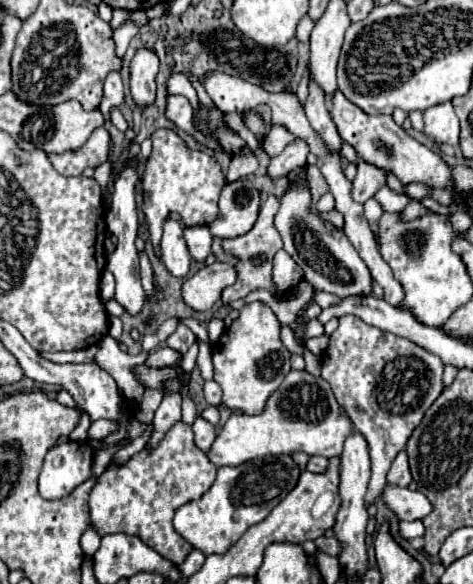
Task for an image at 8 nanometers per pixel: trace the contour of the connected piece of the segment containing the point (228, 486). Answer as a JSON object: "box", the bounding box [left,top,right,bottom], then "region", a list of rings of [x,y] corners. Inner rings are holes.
{"box":[174,455,302,555],"region":[[[282,455],[282,457],[256,457],[252,461],[246,461],[238,467],[220,467],[214,485],[210,487],[208,493],[204,493],[200,499],[186,503],[184,507],[180,507],[174,515],[174,529],[190,543],[194,545],[198,551],[202,551],[204,555],[210,553],[226,553],[226,549],[230,549],[248,527],[264,521],[268,517],[268,513],[296,487],[298,477],[300,477],[302,469],[294,463],[292,455]]]}

